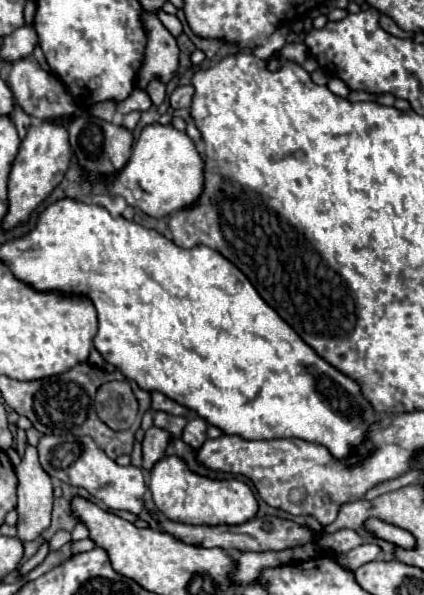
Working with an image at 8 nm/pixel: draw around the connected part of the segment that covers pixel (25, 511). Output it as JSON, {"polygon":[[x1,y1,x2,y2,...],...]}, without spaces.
{"polygon":[[28,445,26,453,20,461,20,465,16,467,16,475,18,475,18,539,22,543,26,541,34,541,36,537,40,537,48,527,50,527,50,515,52,515,52,503,54,503,54,487,50,481,50,475,46,475,46,471,40,467,38,463,38,451,36,447]]}

